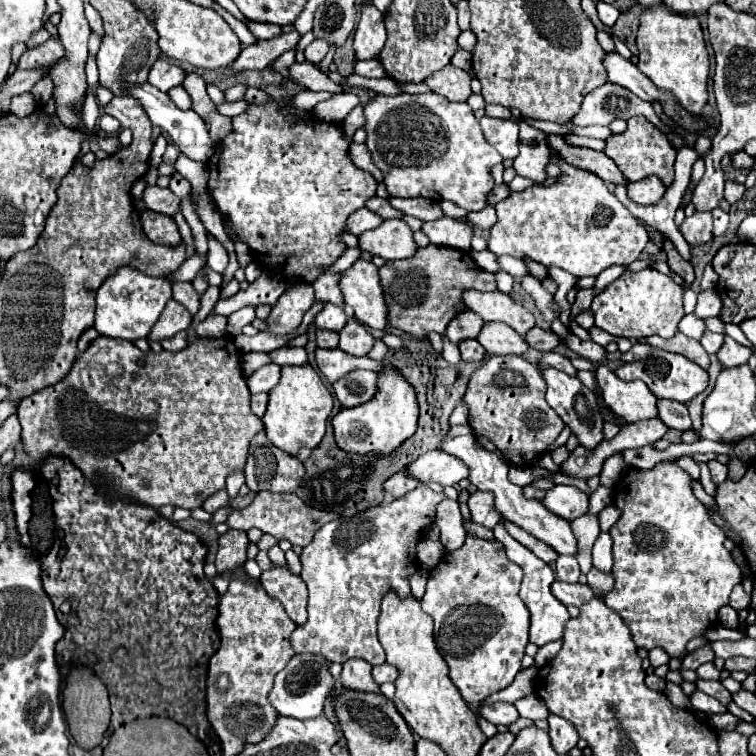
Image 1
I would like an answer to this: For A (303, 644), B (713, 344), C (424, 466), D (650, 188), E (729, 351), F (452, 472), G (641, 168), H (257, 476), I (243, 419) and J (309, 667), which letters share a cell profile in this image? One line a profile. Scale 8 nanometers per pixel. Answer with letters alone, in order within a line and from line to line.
A
B
C F
D
E
G
H
I
J

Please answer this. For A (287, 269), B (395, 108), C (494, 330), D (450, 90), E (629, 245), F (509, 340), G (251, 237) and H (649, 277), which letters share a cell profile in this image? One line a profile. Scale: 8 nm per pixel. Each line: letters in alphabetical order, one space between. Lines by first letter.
A G
B
C F
D
E
H

